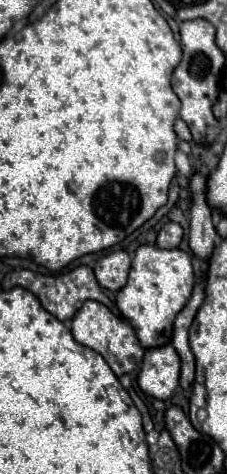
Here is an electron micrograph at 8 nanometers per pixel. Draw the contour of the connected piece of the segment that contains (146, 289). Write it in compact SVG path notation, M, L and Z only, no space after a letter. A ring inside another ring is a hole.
M144 244L134 254L128 282L118 292L116 306L122 318L136 330L140 344L144 348L158 348L162 344L170 344L174 318L190 300L192 288L194 288L192 260L184 250L180 248L164 250L158 246Z

